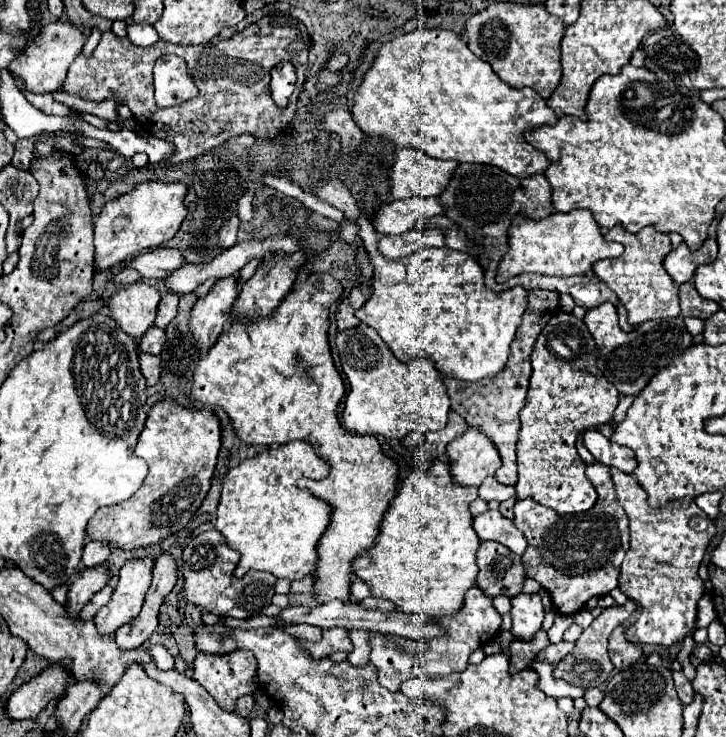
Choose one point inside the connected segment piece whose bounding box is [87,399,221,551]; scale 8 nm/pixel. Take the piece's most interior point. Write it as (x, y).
(181, 446)

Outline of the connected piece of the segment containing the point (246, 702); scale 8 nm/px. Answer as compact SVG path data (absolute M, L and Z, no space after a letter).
M243 695L241 699L237 699L237 705L235 705L235 711L233 713L247 719L251 715L251 711L253 711L253 705L255 705L253 695Z

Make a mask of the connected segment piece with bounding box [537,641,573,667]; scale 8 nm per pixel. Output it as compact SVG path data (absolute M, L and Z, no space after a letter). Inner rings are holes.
M561 641L557 645L549 645L547 649L543 649L539 655L537 655L537 661L547 661L551 663L553 667L559 665L559 661L573 649L573 643L567 643L567 641Z

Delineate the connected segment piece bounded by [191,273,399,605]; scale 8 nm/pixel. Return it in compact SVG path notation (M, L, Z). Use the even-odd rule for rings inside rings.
M317 273L307 277L293 293L289 293L281 305L255 323L231 323L231 329L219 337L219 341L201 357L193 375L191 397L203 405L221 407L231 423L239 441L247 445L271 445L289 443L291 439L307 441L311 447L319 449L319 455L329 461L331 473L324 479L314 481L301 478L297 481L300 488L309 489L315 497L331 505L331 521L317 543L317 567L313 571L313 599L321 605L329 599L351 599L351 579L353 559L367 553L377 541L381 521L389 509L393 497L397 495L399 469L391 457L387 457L377 441L377 437L361 437L349 433L341 427L337 419L337 405L345 393L343 379L335 371L327 329L329 329L329 307L339 299L343 289L327 273Z

